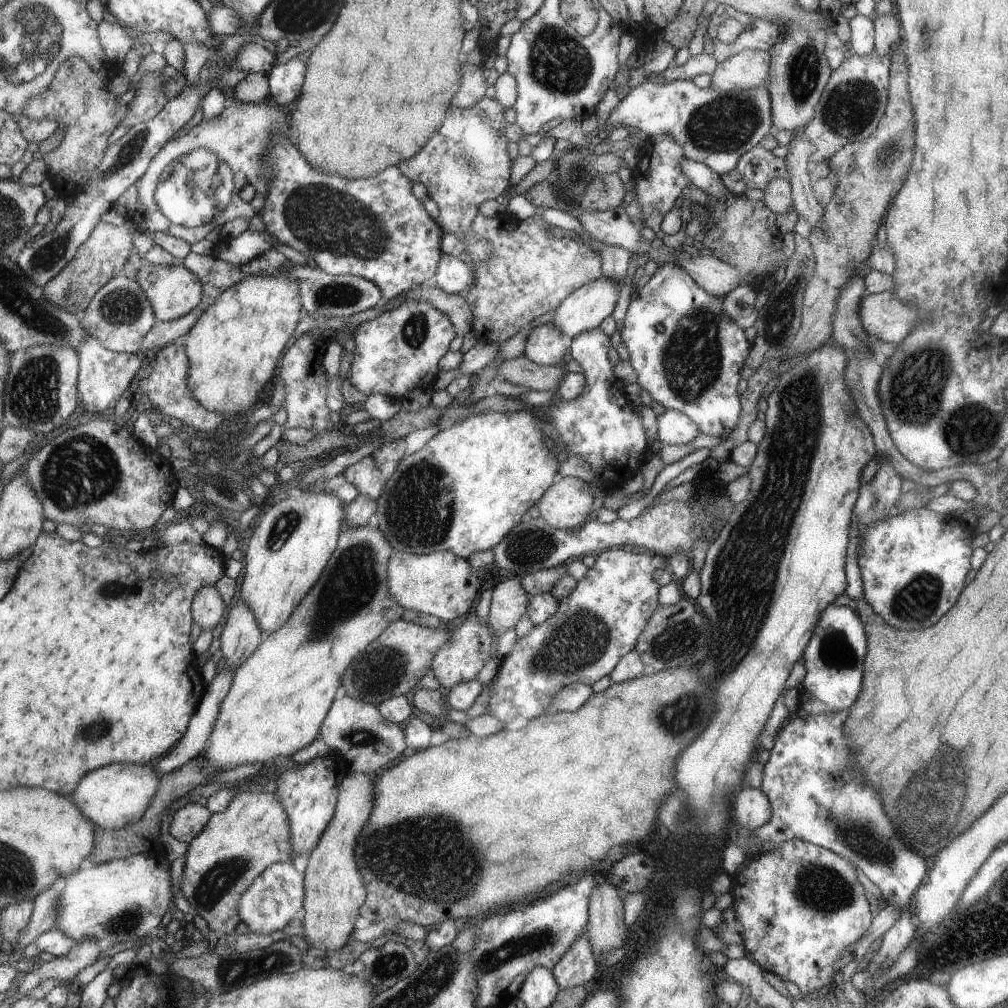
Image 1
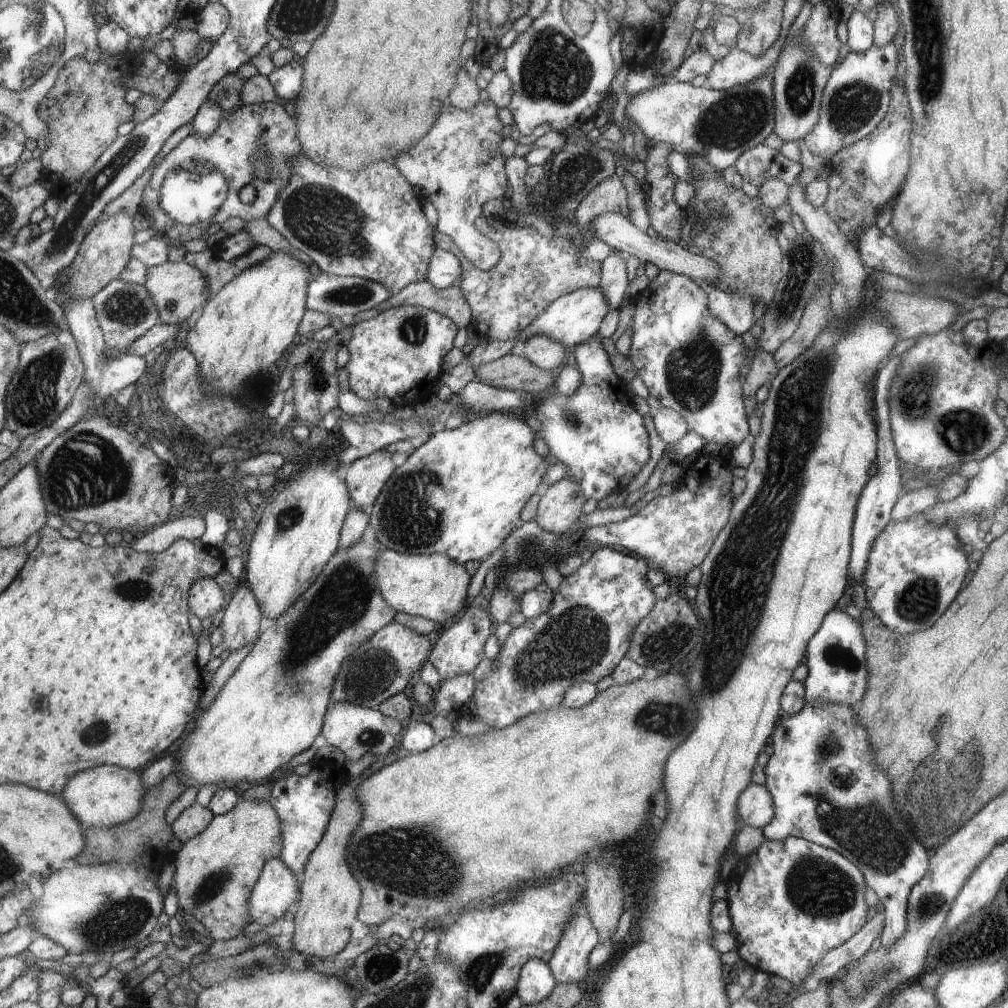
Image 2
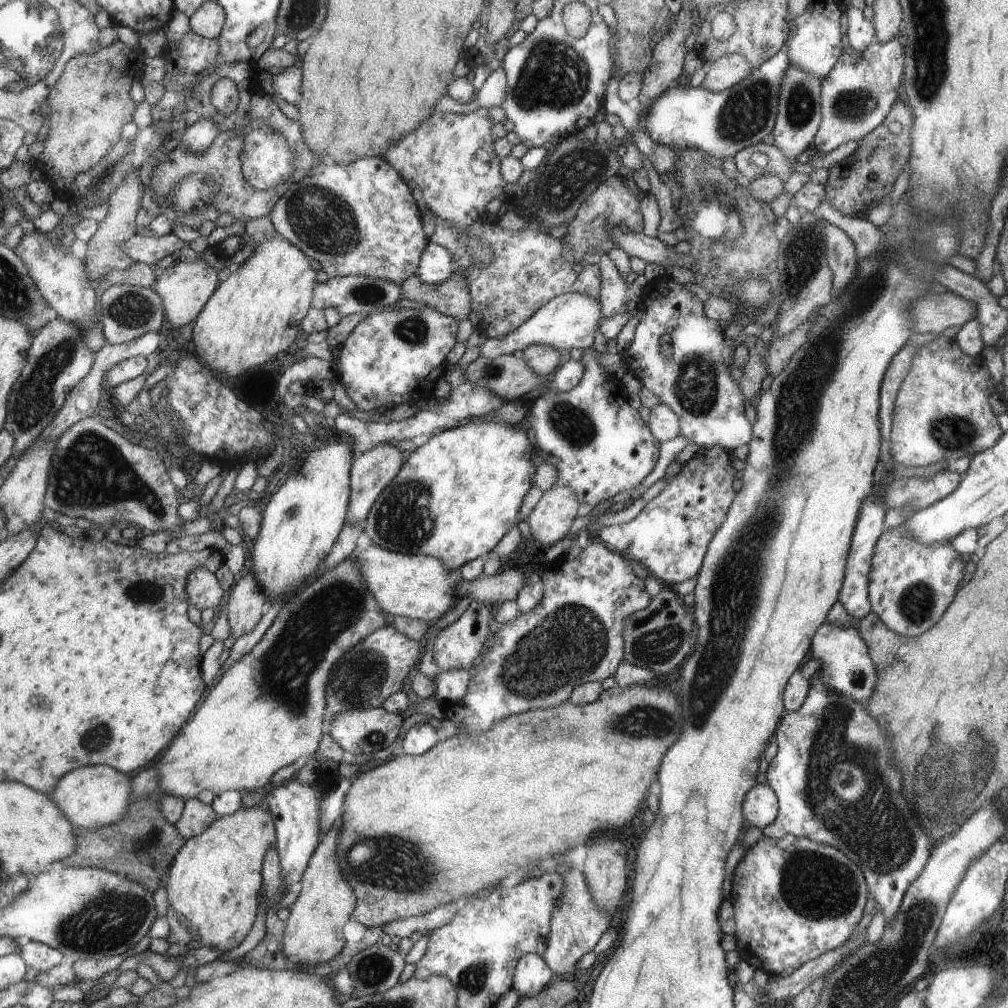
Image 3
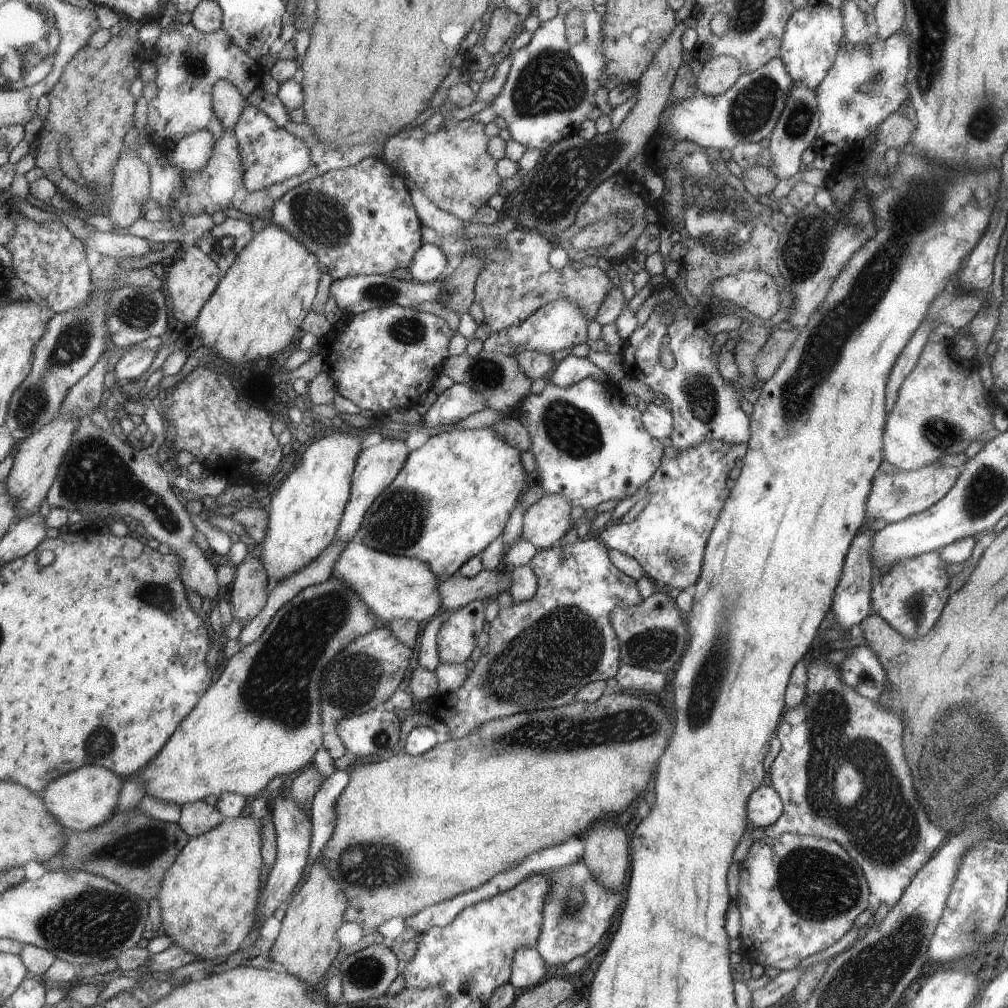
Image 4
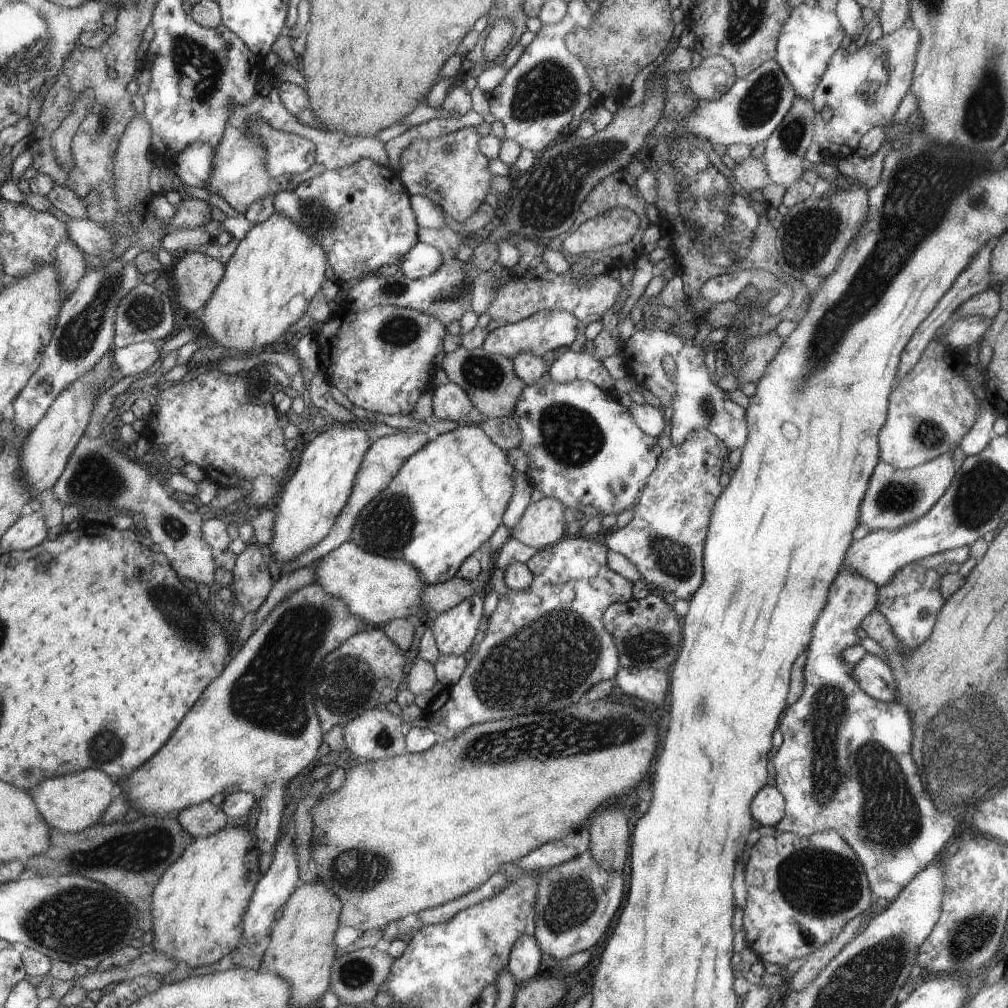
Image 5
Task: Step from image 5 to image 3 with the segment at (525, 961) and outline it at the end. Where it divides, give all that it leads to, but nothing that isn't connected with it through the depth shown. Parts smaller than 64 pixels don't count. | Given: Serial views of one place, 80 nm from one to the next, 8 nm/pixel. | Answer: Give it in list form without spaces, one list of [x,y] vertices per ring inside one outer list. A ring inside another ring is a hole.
[[[528,953],[515,966],[513,988],[521,997],[528,998],[544,990],[555,977],[541,956]]]

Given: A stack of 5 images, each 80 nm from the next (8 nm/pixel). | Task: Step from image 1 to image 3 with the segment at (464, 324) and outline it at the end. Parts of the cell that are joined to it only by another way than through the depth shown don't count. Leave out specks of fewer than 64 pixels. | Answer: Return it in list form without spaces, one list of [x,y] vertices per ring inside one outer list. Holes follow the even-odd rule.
[[[459,272],[439,285],[422,282],[418,278],[408,278],[401,284],[403,298],[412,302],[422,302],[426,307],[439,311],[440,314],[464,321],[470,316],[471,296],[465,277]]]

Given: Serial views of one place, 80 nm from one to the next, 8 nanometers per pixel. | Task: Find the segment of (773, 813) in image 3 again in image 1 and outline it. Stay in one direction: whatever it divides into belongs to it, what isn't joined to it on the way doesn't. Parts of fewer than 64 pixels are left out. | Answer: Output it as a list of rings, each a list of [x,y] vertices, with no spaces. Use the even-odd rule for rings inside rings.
[[[746,785],[737,795],[736,813],[732,813],[732,822],[738,829],[744,827],[753,831],[762,826],[771,817],[771,804],[768,797],[759,788]]]

